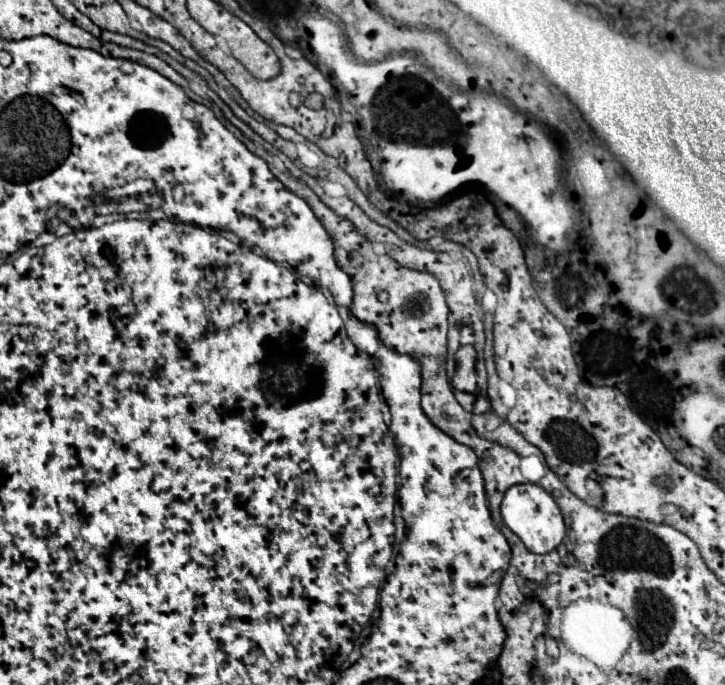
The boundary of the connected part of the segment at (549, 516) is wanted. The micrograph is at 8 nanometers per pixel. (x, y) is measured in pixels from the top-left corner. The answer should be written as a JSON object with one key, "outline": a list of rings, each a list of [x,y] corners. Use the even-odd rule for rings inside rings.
{"outline":[[[523,483],[523,485],[513,485],[501,503],[501,517],[505,525],[525,543],[525,547],[531,553],[545,554],[561,544],[565,537],[565,523],[563,515],[555,503],[555,499],[535,483]]]}

